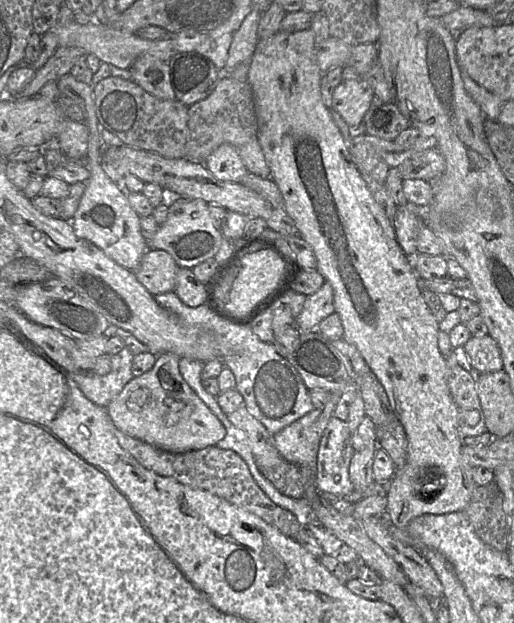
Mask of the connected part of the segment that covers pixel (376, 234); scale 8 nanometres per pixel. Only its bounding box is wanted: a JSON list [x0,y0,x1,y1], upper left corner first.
[247,28,480,529]

